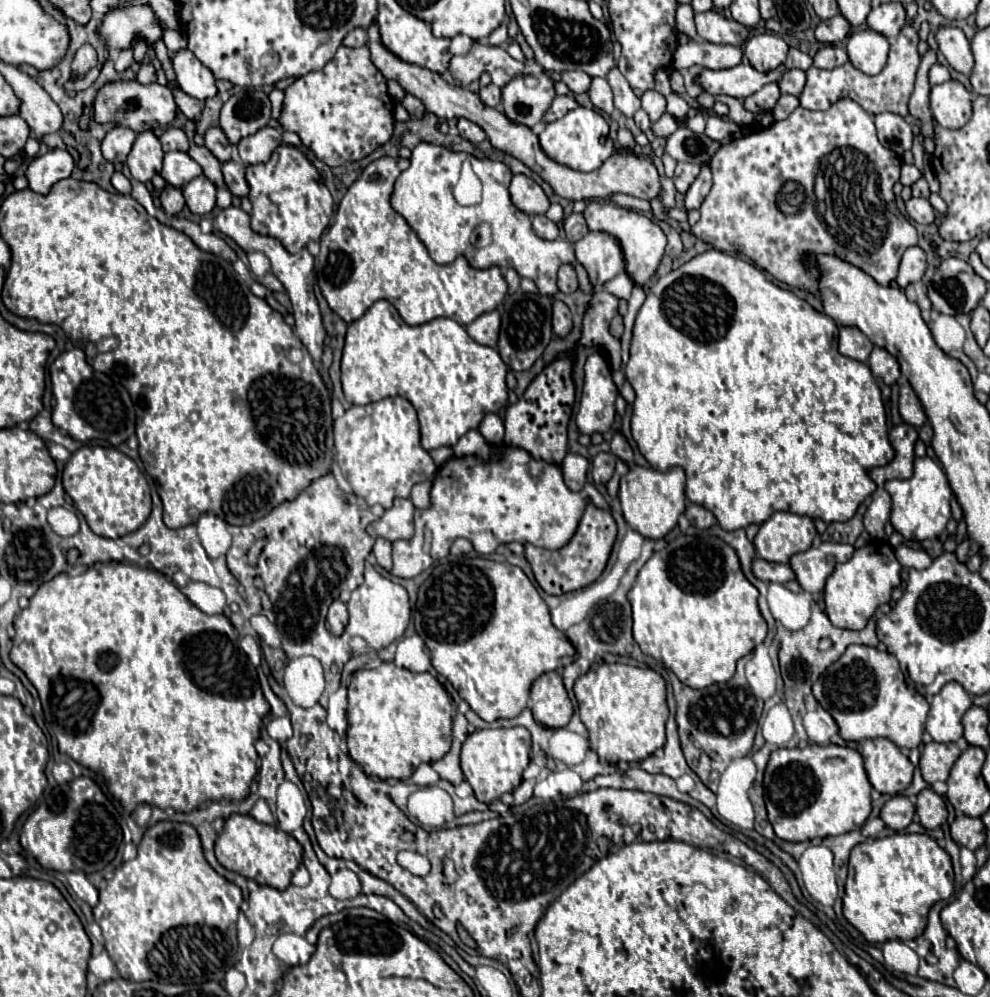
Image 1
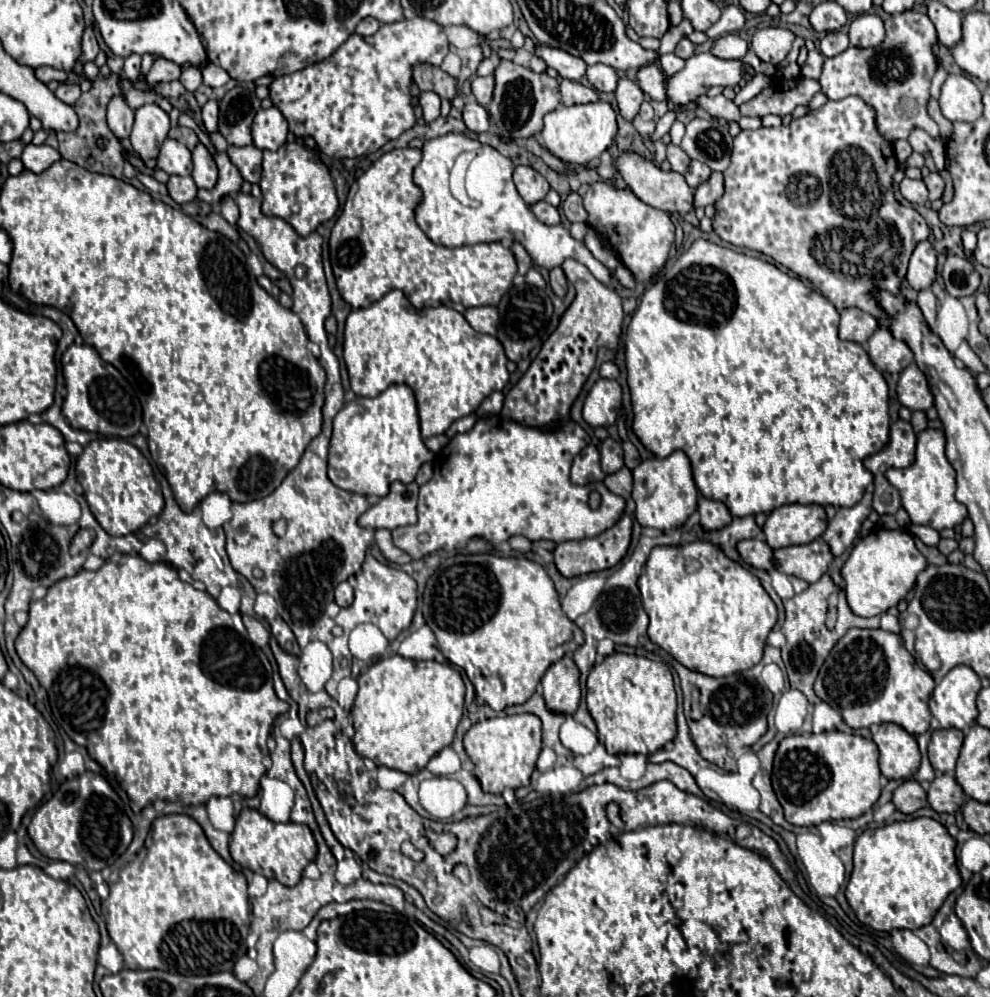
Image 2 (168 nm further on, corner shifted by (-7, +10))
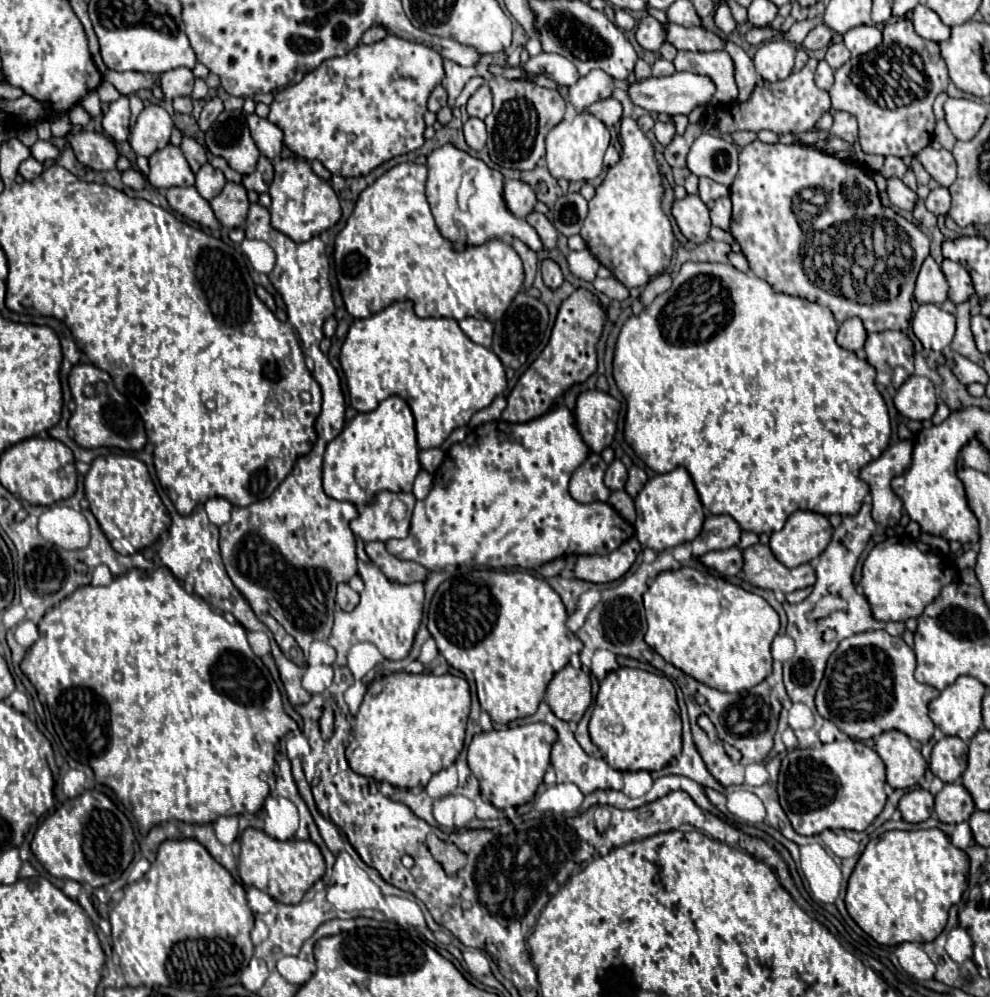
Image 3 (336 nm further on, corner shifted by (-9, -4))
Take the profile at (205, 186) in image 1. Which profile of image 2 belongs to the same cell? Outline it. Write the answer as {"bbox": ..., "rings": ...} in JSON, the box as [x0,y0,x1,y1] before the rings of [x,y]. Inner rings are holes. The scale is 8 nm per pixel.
{"bbox":[192,144,218,190],"rings":[[[198,144],[192,150],[192,162],[194,162],[192,178],[194,178],[196,186],[210,190],[218,180],[218,168],[216,168],[212,154],[208,152],[208,148],[204,144]]]}

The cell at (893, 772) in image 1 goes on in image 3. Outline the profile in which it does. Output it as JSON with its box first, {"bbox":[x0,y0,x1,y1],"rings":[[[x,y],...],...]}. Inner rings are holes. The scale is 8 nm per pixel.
{"bbox":[874,732,926,788],"rings":[[[884,732],[876,738],[874,750],[886,764],[886,782],[892,788],[916,786],[926,772],[926,760],[904,732]]]}

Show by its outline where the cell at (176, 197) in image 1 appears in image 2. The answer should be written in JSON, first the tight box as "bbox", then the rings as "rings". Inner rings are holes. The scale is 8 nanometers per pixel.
{"bbox":[168,176,198,204],"rings":[[[170,176],[170,180],[168,180],[168,194],[178,204],[192,202],[196,198],[196,192],[198,192],[198,188],[196,188],[192,176]]]}

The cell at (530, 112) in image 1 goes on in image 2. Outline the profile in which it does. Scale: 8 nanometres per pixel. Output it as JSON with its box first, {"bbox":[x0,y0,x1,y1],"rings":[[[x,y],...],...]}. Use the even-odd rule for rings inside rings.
{"bbox":[488,60,560,142],"rings":[[[500,60],[494,70],[494,98],[488,106],[490,120],[502,142],[524,142],[542,130],[542,118],[560,104],[558,80],[550,78],[546,72],[536,74],[530,68],[516,66],[510,60]]]}

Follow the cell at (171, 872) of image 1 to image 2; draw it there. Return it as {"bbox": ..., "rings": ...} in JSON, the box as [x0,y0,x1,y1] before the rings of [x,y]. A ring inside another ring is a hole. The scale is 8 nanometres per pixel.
{"bbox":[102,814,250,974],"rings":[[[170,814],[170,816],[160,816],[152,822],[152,828],[148,832],[144,848],[138,852],[136,860],[126,864],[120,872],[120,880],[110,886],[110,896],[102,902],[102,914],[106,918],[106,926],[110,932],[112,942],[116,944],[118,952],[122,954],[126,968],[130,970],[170,970],[174,974],[214,974],[214,972],[232,972],[234,962],[246,954],[246,936],[250,930],[250,900],[248,900],[248,890],[246,890],[246,878],[242,872],[234,872],[230,864],[222,860],[220,854],[210,846],[204,830],[194,822],[194,818],[188,818],[184,814]]]}

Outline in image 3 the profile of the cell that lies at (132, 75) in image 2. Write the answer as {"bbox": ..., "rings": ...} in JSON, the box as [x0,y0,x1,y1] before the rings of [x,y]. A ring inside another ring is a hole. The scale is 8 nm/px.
{"bbox":[128,94,144,130],"rings":[[[130,94],[128,96],[130,98],[130,109],[131,109],[131,117],[130,117],[130,130],[133,128],[136,120],[138,118],[138,114],[144,110],[144,104],[142,104],[142,100],[136,96],[136,94]]]}

